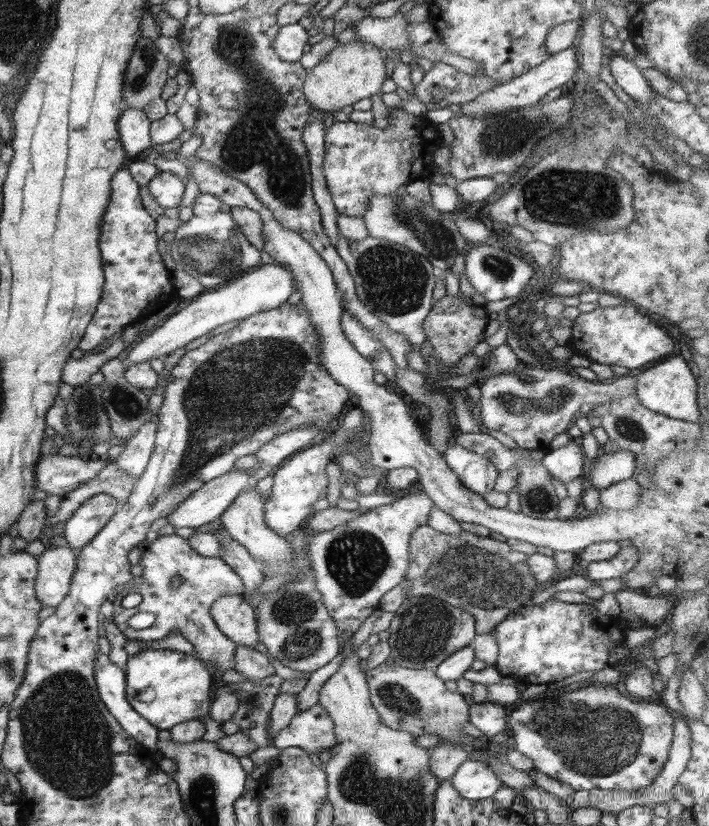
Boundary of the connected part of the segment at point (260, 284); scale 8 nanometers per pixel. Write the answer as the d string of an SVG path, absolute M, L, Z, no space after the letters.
M276 262L250 268L225 285L206 289L202 295L188 302L186 308L170 315L162 325L152 329L142 339L136 341L128 350L123 366L128 368L130 364L149 362L152 358L162 358L162 356L167 357L178 348L185 347L226 322L241 321L259 312L279 308L288 301L295 290L297 290L296 280L292 278L292 272Z

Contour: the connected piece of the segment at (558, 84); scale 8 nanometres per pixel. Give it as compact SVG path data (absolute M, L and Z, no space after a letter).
M574 46L567 50L562 50L551 56L548 61L540 64L540 67L534 68L532 71L524 72L520 77L514 78L509 82L500 84L480 94L475 100L461 106L464 116L468 118L480 118L480 116L490 116L490 114L500 114L506 110L518 111L520 108L532 106L541 102L546 94L556 88L561 88L571 84L578 66L576 64L576 52Z

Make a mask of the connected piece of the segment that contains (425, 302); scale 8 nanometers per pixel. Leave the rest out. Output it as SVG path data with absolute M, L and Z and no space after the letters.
M338 235L335 248L354 277L358 299L388 324L390 330L399 332L408 340L412 346L408 364L411 369L424 372L426 360L420 350L426 338L424 319L434 304L432 296L438 273L435 266L424 255L382 238L366 237L364 240L351 241Z

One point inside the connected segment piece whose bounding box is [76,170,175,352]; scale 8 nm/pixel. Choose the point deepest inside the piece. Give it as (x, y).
(135, 278)

